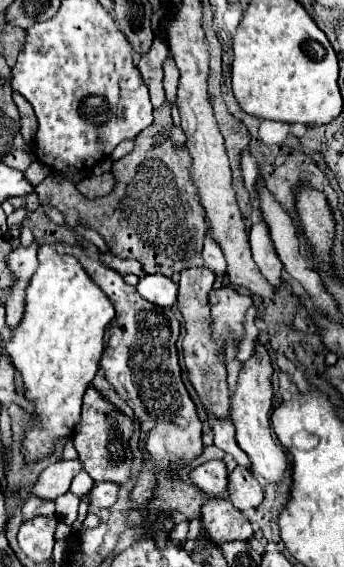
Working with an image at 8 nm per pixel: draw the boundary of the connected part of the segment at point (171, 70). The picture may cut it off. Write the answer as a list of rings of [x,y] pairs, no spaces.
[[[165,58],[163,64],[163,72],[165,72],[165,92],[167,92],[167,102],[173,104],[175,102],[175,92],[177,92],[177,82],[179,82],[179,70],[173,62],[173,58]]]

